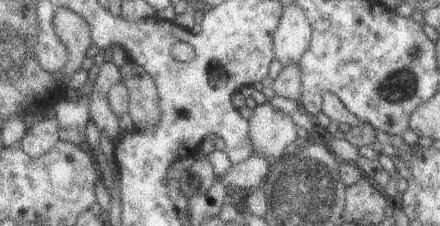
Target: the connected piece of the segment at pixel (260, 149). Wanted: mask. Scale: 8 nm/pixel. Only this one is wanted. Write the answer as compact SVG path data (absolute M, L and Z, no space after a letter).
M257 104L248 119L248 136L253 153L266 158L270 166L283 156L283 149L295 139L296 125L291 122L291 115L265 104Z

